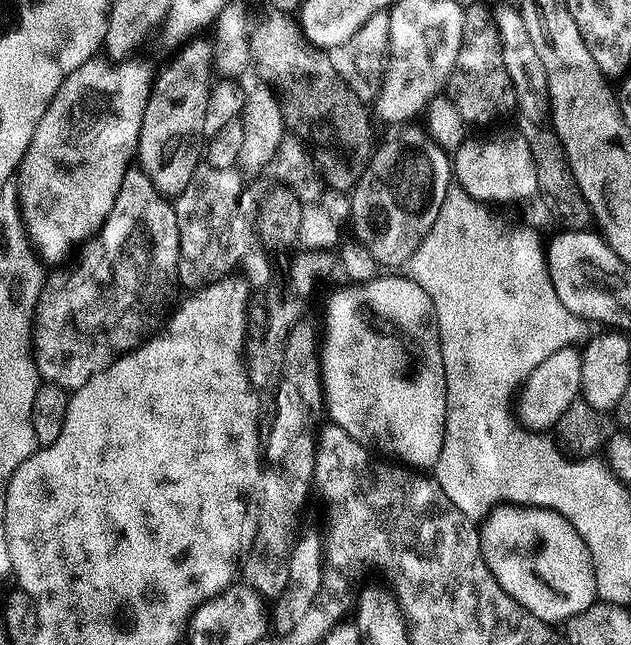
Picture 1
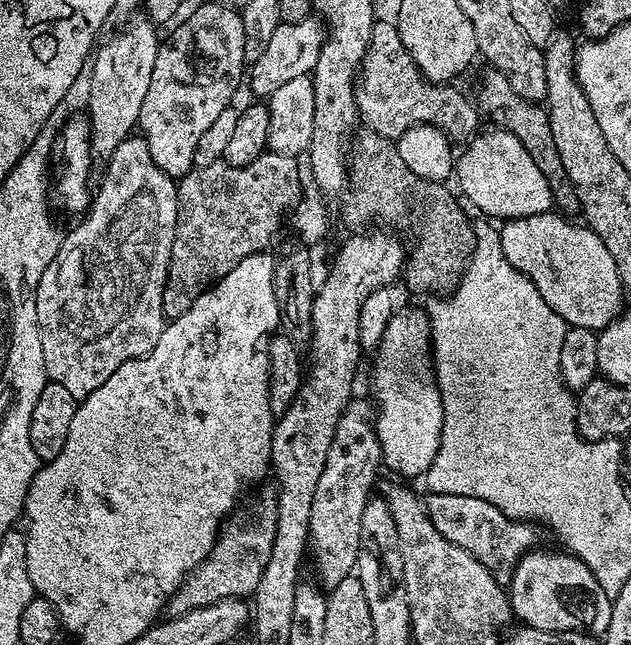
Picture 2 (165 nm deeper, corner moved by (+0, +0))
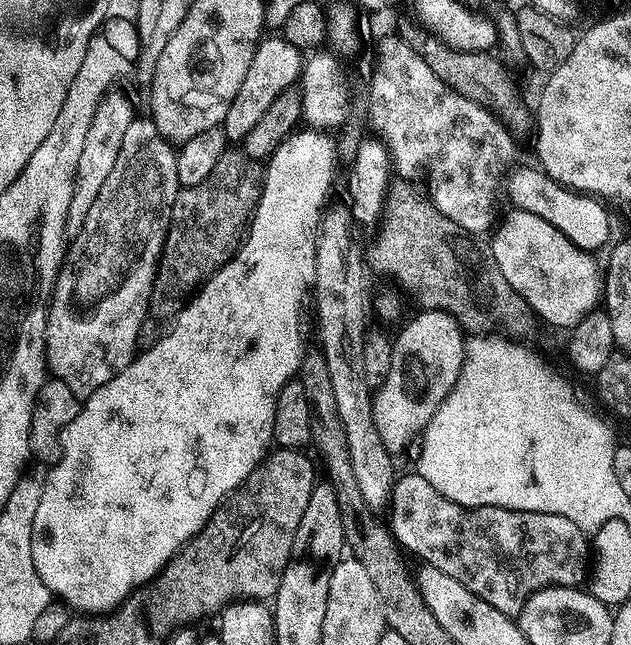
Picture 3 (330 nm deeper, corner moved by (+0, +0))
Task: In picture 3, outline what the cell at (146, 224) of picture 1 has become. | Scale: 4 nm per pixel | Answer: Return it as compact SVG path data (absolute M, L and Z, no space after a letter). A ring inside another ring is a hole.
M133 118L122 138L122 146L118 146L118 159L114 161L114 170L110 170L110 178L106 178L82 230L67 249L48 306L44 354L47 371L55 379L66 382L76 396L83 398L94 394L98 386L106 386L137 355L140 327L148 316L156 266L160 263L176 193L181 189L176 154L173 141L160 133L154 121Z

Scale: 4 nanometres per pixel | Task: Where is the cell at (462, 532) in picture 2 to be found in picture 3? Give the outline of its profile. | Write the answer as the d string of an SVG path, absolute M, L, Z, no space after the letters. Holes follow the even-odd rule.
M419 474L401 475L392 486L392 537L405 553L413 552L417 561L438 566L442 574L458 578L466 590L478 594L482 602L490 602L494 610L506 616L519 617L526 602L536 592L547 588L575 588L585 583L590 572L589 537L570 518L562 514L542 514L541 512L523 512L510 510L502 506L482 506L464 508L460 504L447 500L426 478Z

